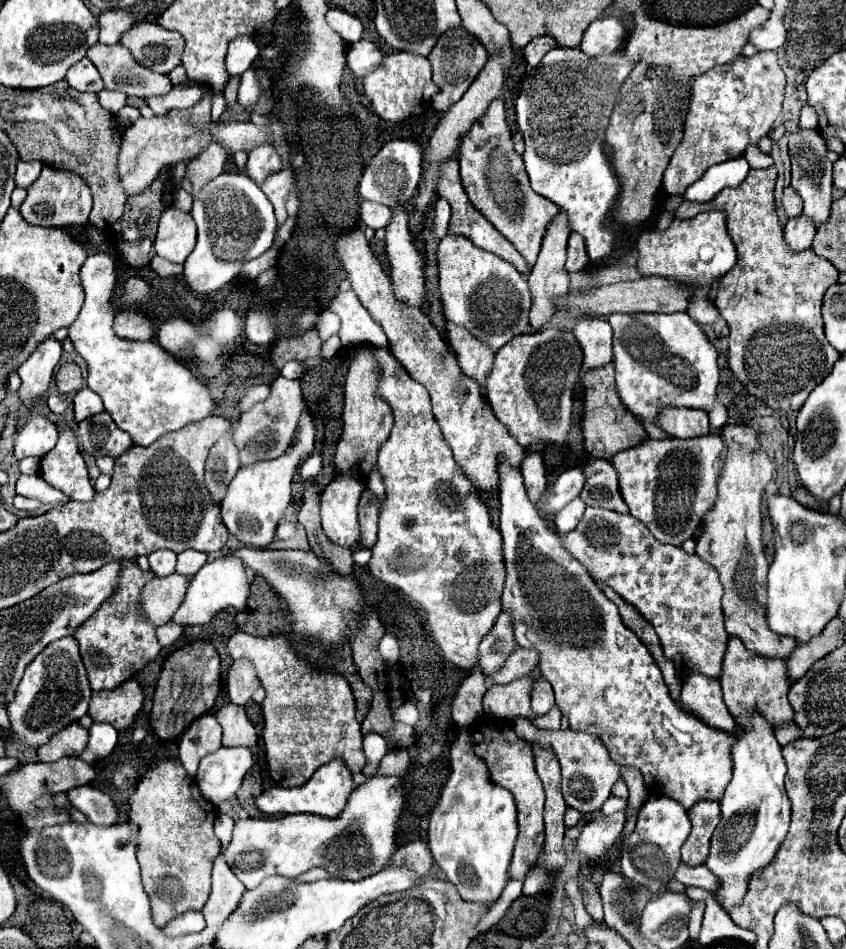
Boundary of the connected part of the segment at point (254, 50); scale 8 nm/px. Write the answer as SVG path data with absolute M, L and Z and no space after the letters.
M240 36L240 40L232 40L226 54L228 74L230 76L244 74L256 56L258 56L258 46L252 36Z

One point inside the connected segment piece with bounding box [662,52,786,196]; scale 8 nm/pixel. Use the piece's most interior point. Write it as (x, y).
(733, 106)

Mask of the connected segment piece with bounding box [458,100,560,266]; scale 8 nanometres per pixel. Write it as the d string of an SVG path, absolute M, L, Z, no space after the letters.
M492 100L484 116L472 124L464 138L460 138L458 152L462 184L474 208L478 208L478 212L482 212L498 228L498 232L502 232L502 236L506 236L518 248L524 260L534 266L546 224L558 214L560 208L530 188L522 156L514 152L502 100Z

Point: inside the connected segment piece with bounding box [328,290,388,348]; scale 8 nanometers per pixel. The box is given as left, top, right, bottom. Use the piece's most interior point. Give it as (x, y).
(356, 323)

